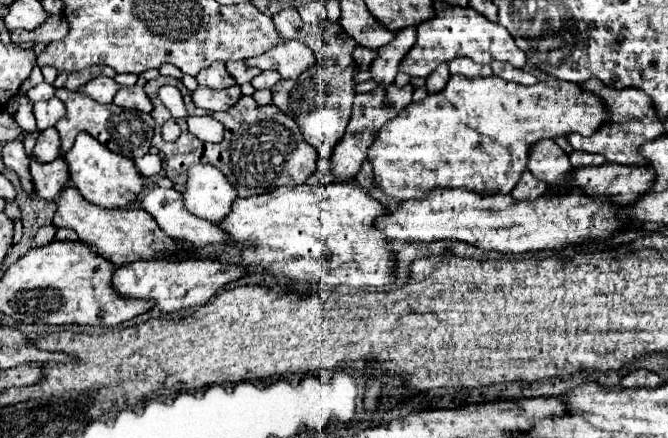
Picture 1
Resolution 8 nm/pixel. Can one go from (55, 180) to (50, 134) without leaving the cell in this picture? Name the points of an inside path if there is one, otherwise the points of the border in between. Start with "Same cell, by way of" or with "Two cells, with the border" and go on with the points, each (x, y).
Two cells, with the border (33, 155), (40, 162), (45, 163), (53, 162), (56, 158), (62, 156)

